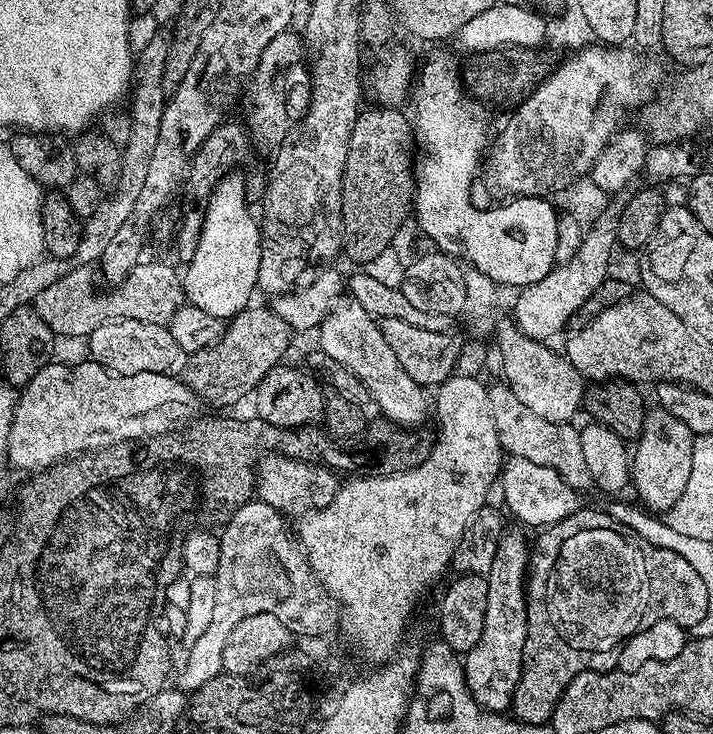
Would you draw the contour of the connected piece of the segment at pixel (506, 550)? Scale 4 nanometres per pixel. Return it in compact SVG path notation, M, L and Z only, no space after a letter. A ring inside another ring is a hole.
M509 527L501 536L498 544L498 554L486 573L488 589L486 590L486 622L482 622L482 638L474 642L474 646L463 653L462 663L464 677L470 694L480 703L485 712L507 713L512 706L512 695L518 686L519 675L522 674L523 647L527 636L527 594L525 579L529 563L530 540L519 532L519 527Z

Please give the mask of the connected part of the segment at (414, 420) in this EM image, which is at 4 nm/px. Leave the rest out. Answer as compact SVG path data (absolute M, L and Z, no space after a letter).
M353 298L332 305L328 317L322 321L318 329L319 347L330 358L341 364L346 370L356 375L369 390L371 403L381 408L383 419L391 420L397 426L409 430L415 429L428 416L428 396L425 385L414 382L406 370L402 370L402 362L398 362L394 350L382 338L382 330L377 317L371 316Z

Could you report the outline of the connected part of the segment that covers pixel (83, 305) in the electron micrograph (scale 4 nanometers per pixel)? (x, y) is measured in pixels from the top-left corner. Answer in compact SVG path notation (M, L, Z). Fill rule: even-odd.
M138 263L126 274L126 278L119 284L109 287L109 292L96 292L92 285L92 271L88 266L74 266L58 282L46 286L42 294L34 301L36 313L50 326L54 336L64 336L73 338L87 338L98 326L102 326L111 320L137 320L138 322L150 322L151 324L168 325L174 318L174 314L180 309L180 305L185 303L186 293L182 283L181 273L175 272L171 263Z

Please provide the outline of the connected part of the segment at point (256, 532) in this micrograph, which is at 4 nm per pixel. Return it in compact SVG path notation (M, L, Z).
M253 498L239 507L234 512L234 516L221 527L219 564L212 576L217 581L214 622L208 628L208 634L200 638L198 650L196 650L194 660L190 662L188 670L182 673L182 678L180 678L182 686L198 686L200 682L210 678L218 670L224 640L228 638L228 633L231 633L233 628L238 626L238 623L242 622L245 617L260 613L272 613L284 618L285 622L300 632L322 632L334 624L336 611L340 606L315 576L315 572L309 565L308 557L300 547L293 531L291 534L287 522L289 521L279 510L260 499Z

